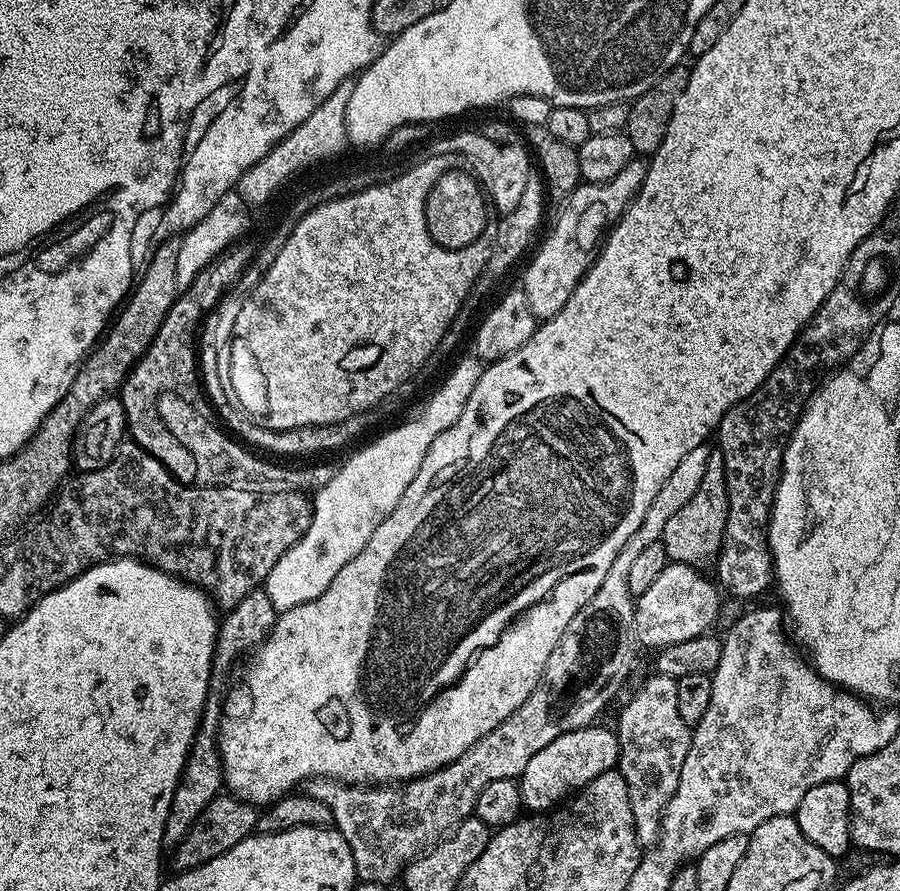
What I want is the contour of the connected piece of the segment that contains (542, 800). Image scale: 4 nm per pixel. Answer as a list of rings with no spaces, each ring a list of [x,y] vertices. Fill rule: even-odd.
[[[580,726],[580,729],[577,727],[575,730],[562,733],[560,737],[554,738],[554,742],[550,742],[550,746],[542,746],[542,750],[538,750],[534,758],[530,758],[523,776],[518,780],[525,809],[551,809],[573,790],[579,790],[590,783],[598,773],[608,772],[617,767],[620,759],[619,735],[613,729],[611,732],[608,728],[598,727]]]

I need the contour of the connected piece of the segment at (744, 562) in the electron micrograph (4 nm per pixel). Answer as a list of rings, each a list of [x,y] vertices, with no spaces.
[[[724,476],[724,485],[728,491],[728,513],[724,526],[724,540],[720,543],[720,552],[716,555],[714,569],[720,584],[729,588],[736,596],[756,596],[770,588],[770,577],[774,572],[772,553],[766,543],[766,529],[770,524],[770,508],[764,504],[756,504],[752,496],[756,496],[756,488],[752,488],[752,476]]]

